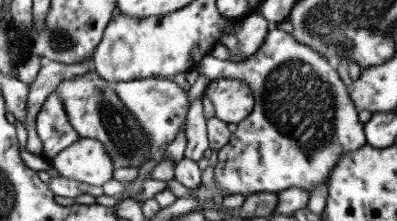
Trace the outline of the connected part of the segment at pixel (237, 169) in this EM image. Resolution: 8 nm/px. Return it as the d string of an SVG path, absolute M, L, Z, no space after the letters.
M269 30L259 49L241 62L221 61L206 54L197 68L198 74L208 82L221 78L245 82L254 98L250 113L234 126L231 137L217 153L215 182L226 196L278 192L289 187L301 187L310 192L321 183L326 186L329 173L341 155L365 144L363 123L359 122L358 112L348 95L349 89L339 79L333 63L327 62L309 47L295 42L287 32Z

